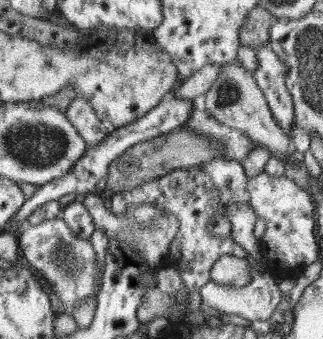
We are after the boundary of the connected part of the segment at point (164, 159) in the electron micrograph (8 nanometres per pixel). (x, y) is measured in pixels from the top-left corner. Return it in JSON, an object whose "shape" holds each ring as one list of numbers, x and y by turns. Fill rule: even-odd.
{"shape":[[180,126,168,134,157,136,149,140,144,140,127,148,116,161,112,161,107,171,107,188,114,193,126,192,136,188,142,182,154,180,160,176,168,175,179,168,198,167,214,158,224,158,224,147,226,144,222,140,214,142,210,136,196,134,188,126]]}

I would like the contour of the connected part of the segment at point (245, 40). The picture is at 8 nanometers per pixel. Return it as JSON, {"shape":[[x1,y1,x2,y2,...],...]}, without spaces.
{"shape":[[256,6,251,12,248,12,247,23,239,31,239,40,242,45,260,48,270,42,270,28,276,20,270,15,270,12,263,7]]}

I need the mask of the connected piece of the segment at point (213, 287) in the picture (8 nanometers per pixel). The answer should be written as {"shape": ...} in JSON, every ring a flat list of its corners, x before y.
{"shape":[[254,271,252,276,251,283,242,288,216,282,204,284,200,288,202,302,206,308,214,307,221,313,236,314,250,321,270,320,284,300,282,291,270,274]]}

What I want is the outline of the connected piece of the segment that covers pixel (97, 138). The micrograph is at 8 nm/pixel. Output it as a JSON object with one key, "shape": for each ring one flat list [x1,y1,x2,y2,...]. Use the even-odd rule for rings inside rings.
{"shape":[[76,96,68,106,66,114,89,147,98,146,107,138,109,133,106,126,102,125,102,120,96,116,94,108,86,98]]}

